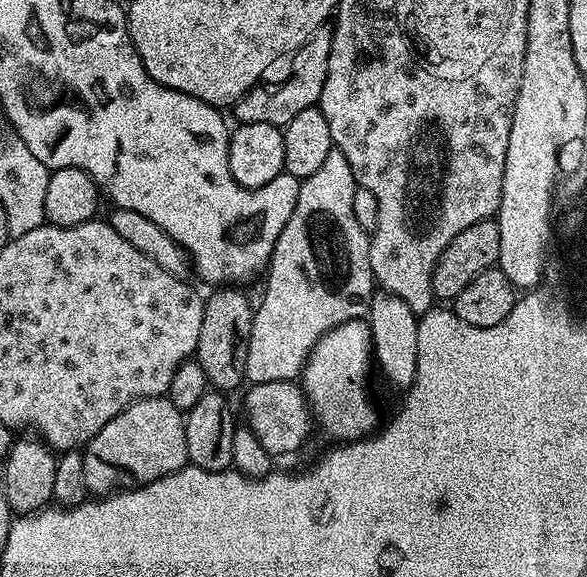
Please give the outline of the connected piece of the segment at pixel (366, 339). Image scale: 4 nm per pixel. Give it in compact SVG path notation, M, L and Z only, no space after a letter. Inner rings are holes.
M364 318L342 322L342 326L334 326L334 330L326 333L309 354L302 373L304 397L308 400L315 427L321 428L332 442L362 440L377 431L376 408L372 405L371 394L368 393L368 375L371 372L374 372L372 335L368 321Z

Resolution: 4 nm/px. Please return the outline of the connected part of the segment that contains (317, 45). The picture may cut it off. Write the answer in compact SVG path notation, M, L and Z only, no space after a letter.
M325 26L314 30L314 34L307 42L300 47L297 52L293 52L290 57L292 63L292 73L288 80L284 80L277 86L276 92L268 96L265 104L256 105L252 98L237 100L234 105L236 120L241 124L250 122L270 122L277 126L290 123L297 114L302 114L302 110L315 108L320 103L322 86L326 86L326 74L330 66L330 46L332 45L332 29Z

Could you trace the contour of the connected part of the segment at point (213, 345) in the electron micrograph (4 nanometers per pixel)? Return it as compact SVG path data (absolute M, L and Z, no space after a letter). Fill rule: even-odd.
M220 286L216 292L210 295L204 302L204 313L202 314L202 330L198 333L198 346L194 358L206 372L206 378L213 389L225 394L231 393L231 388L245 383L244 371L246 370L246 346L250 342L250 330L252 329L252 313L254 311L253 301L248 301L248 296L236 286Z

